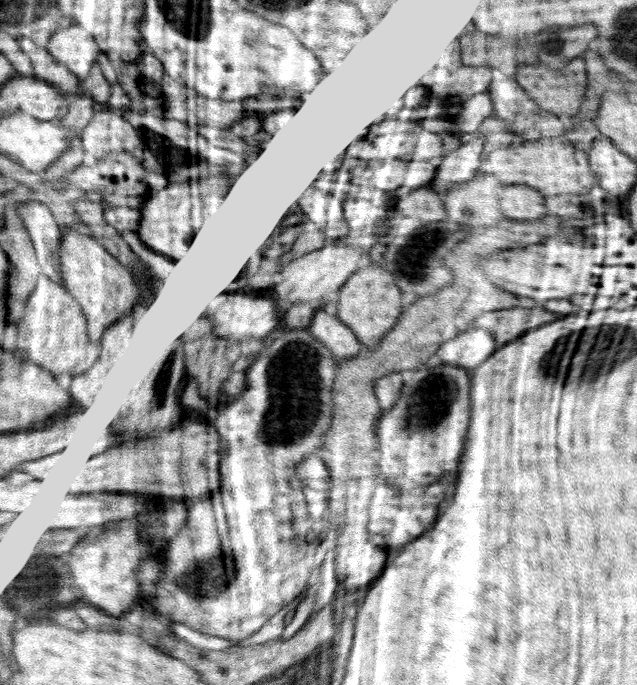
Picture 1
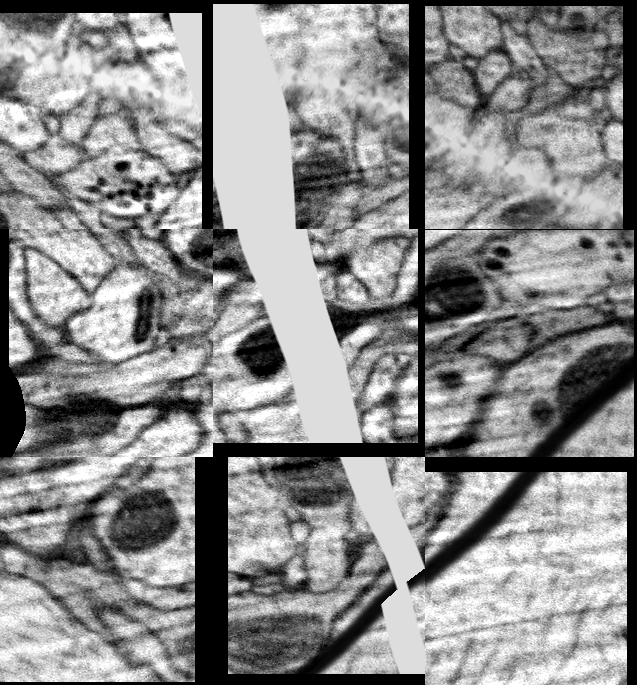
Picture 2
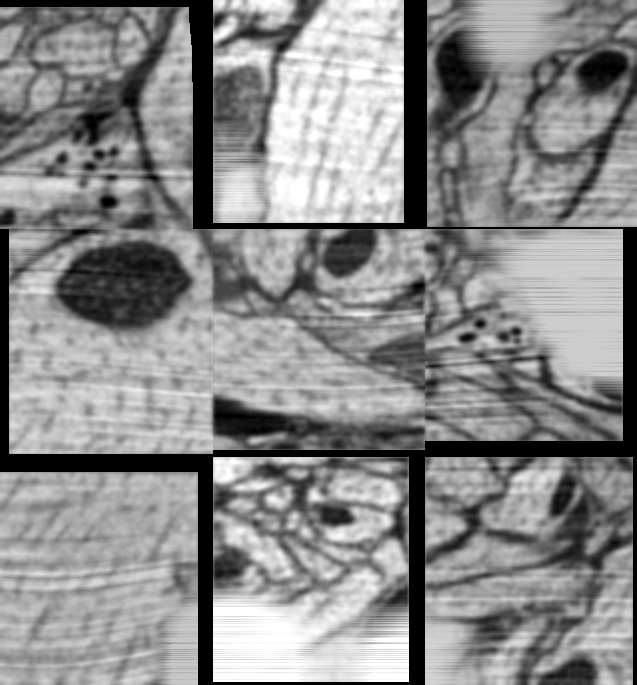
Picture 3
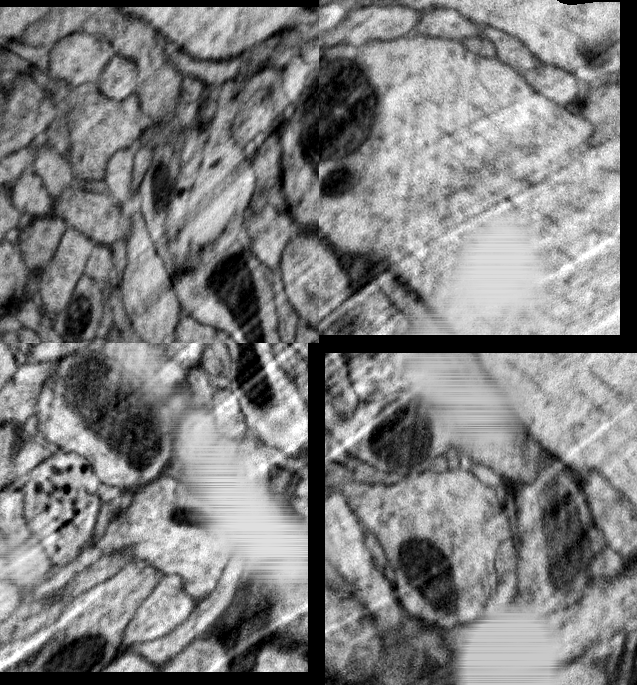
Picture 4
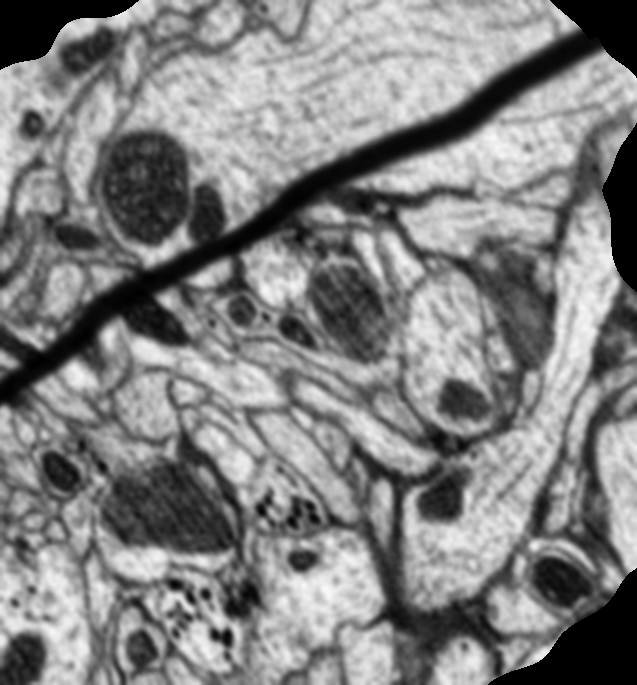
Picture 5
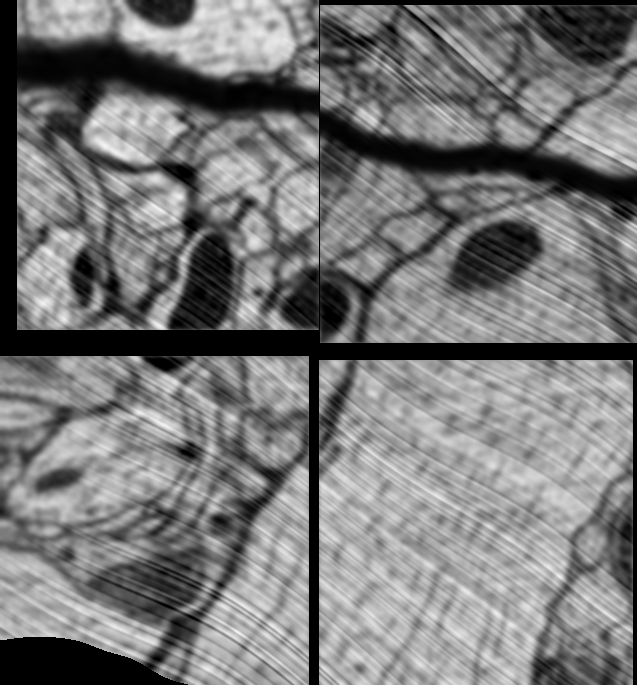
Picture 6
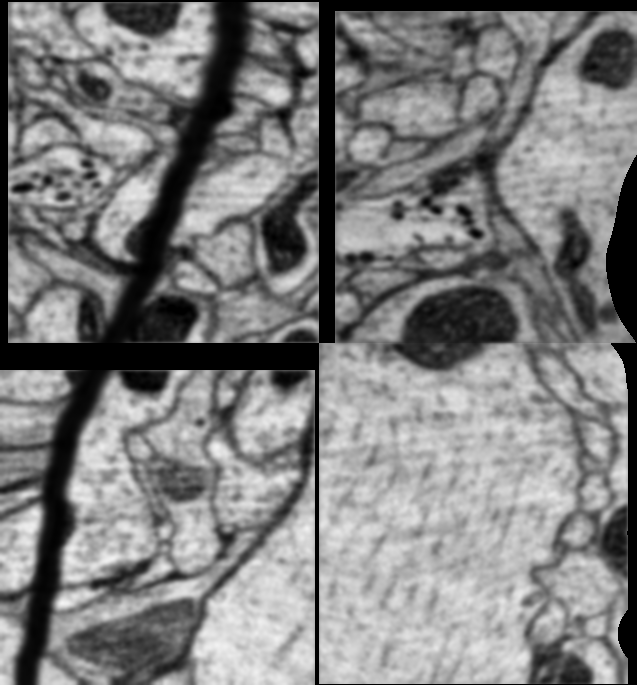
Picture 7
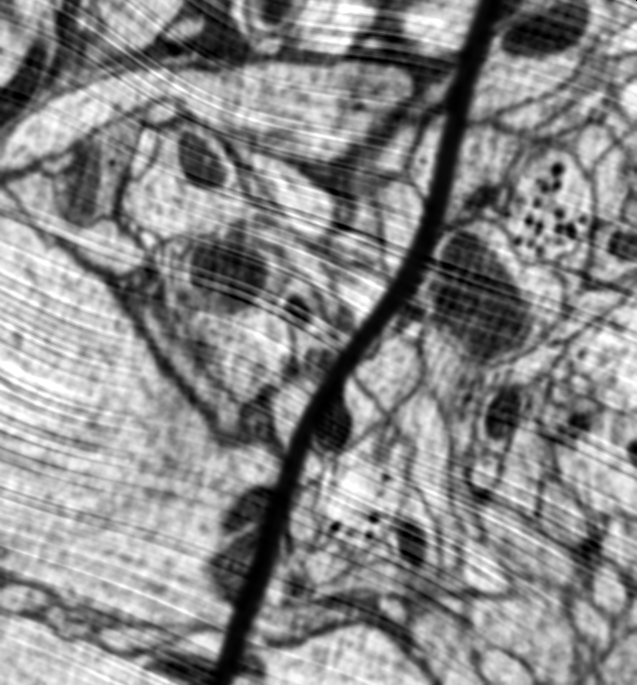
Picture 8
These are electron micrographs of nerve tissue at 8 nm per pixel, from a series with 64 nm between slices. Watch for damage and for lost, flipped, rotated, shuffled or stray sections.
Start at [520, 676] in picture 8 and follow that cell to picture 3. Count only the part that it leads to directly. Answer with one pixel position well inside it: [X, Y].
[132, 48]

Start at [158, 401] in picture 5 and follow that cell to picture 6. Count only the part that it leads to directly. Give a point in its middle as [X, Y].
[307, 198]

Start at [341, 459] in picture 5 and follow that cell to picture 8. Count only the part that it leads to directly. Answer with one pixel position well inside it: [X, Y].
[357, 246]

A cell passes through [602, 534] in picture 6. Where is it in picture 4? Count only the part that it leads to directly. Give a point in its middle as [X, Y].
[557, 84]

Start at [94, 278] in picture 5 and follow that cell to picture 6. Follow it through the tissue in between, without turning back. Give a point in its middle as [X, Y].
[411, 234]

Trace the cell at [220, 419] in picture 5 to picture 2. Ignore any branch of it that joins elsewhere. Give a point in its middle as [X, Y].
[230, 320]

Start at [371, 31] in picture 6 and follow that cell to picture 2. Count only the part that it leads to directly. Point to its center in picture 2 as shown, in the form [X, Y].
[467, 21]

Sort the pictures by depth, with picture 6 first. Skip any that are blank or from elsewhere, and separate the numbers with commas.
6, 1, 3, 7, 2, 4, 8, 5

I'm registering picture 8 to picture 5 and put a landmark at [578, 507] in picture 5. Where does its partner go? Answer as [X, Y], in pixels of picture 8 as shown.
[201, 20]

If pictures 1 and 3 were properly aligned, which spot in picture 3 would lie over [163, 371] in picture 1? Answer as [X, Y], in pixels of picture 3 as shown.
[556, 501]

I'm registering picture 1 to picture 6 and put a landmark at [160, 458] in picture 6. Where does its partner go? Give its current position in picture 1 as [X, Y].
[289, 552]

